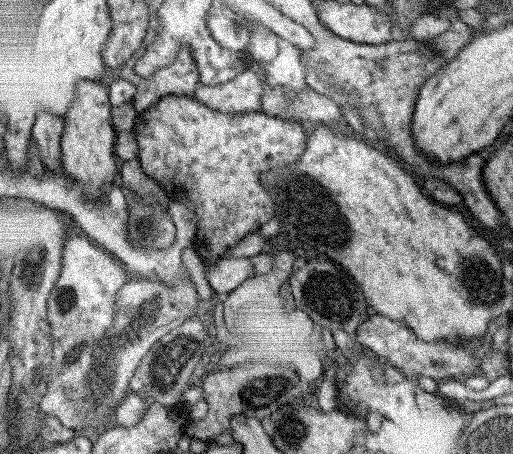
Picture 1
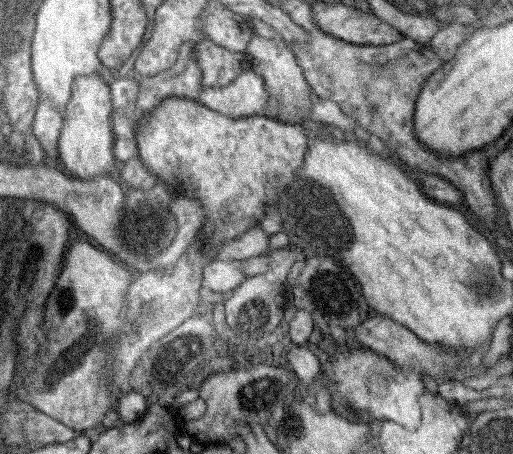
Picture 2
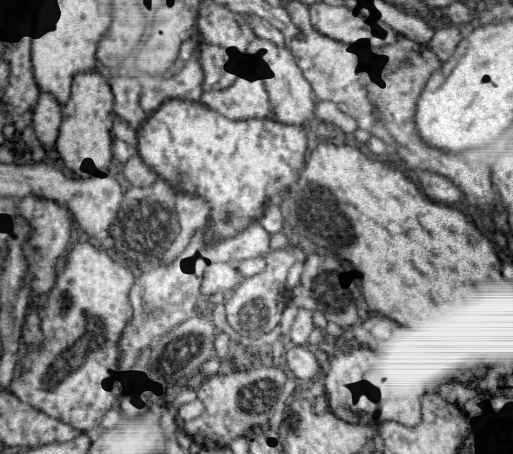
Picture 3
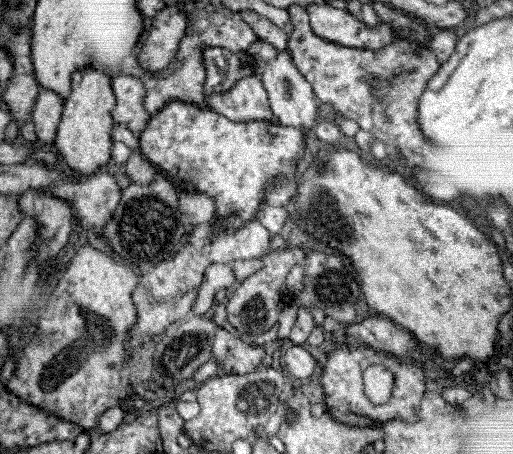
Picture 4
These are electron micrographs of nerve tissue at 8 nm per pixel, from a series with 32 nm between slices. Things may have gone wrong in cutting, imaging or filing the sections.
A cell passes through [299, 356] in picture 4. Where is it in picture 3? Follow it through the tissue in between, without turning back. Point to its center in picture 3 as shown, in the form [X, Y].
[302, 361]

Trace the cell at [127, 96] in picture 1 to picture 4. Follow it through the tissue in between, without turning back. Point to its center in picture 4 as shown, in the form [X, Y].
[129, 111]

